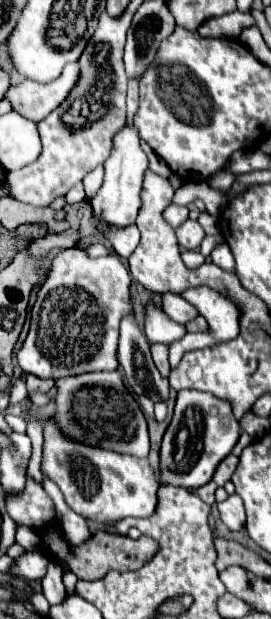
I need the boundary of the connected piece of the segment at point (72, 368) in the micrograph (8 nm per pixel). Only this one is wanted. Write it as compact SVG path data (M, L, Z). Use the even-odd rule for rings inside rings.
M72 246L66 250L60 250L54 258L50 268L46 270L46 278L38 290L36 304L32 308L32 320L30 320L30 332L16 354L18 364L24 372L34 374L42 380L56 380L62 376L74 376L74 374L86 374L96 370L116 370L120 366L118 362L118 324L126 310L130 310L130 274L126 266L120 262L116 254L92 258L88 256L84 246Z

